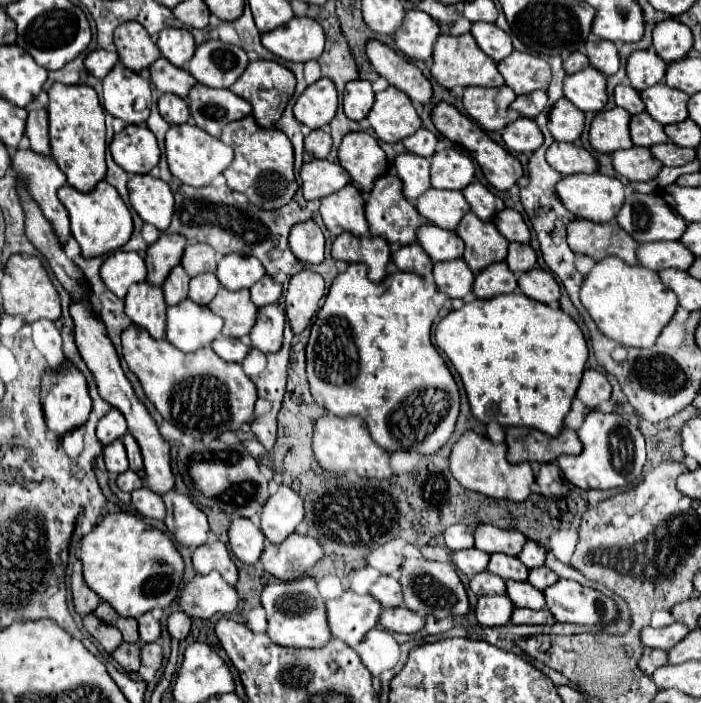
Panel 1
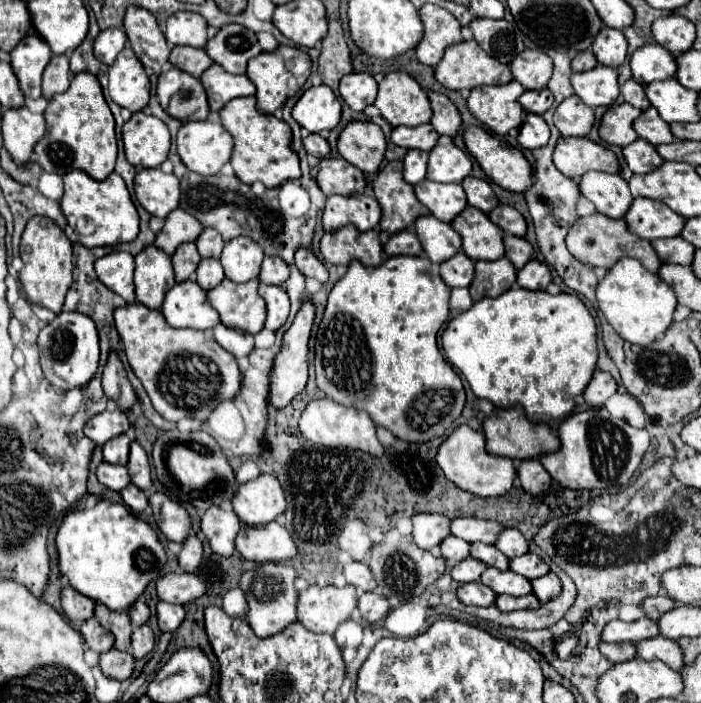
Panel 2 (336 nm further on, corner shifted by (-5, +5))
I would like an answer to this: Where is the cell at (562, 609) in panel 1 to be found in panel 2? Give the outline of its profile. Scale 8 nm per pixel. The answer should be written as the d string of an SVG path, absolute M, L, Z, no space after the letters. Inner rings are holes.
M549 571L547 575L543 577L537 577L537 579L531 579L531 587L533 587L533 595L543 603L543 601L549 601L553 597L557 597L557 593L561 593L561 581L559 577Z

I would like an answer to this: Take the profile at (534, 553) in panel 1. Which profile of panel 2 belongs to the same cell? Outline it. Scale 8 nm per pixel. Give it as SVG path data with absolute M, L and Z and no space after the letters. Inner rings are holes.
M507 527L507 529L503 529L503 531L499 533L499 537L497 537L497 541L495 541L495 547L497 547L503 555L507 555L509 559L519 557L519 555L523 555L523 553L529 551L529 545L527 545L525 537L523 537L517 529L513 529L513 527Z

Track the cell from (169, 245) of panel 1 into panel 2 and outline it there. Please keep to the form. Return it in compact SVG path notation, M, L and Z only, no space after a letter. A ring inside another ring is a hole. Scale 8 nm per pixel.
M175 209L173 213L167 215L165 227L157 233L155 243L159 245L159 249L171 255L181 243L195 241L201 235L201 231L203 225L195 217L191 217L187 211Z

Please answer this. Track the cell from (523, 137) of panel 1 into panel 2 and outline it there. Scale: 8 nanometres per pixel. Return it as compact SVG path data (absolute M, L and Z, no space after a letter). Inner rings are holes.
M527 113L525 123L519 129L517 141L521 143L521 147L531 149L531 151L537 147L543 147L549 141L549 125L545 123L545 119L541 115Z

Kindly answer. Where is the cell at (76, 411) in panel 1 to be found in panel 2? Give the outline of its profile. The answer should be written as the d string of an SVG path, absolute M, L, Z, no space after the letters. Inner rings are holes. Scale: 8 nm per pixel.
M61 311L39 333L41 367L57 391L69 391L87 385L99 367L99 333L95 321L77 311Z

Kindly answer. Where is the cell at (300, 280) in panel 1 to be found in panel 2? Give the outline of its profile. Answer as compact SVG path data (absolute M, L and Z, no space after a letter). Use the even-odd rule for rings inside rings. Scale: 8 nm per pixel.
M307 301L305 305L301 305L293 325L285 331L281 351L273 359L273 373L271 373L271 379L269 379L269 403L275 409L287 407L293 401L293 397L299 395L307 385L307 343L309 343L313 317L315 317L315 307L313 307L311 301Z

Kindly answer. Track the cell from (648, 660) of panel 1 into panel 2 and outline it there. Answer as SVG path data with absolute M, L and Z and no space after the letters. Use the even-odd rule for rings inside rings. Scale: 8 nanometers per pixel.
M599 643L599 651L611 663L629 661L629 659L633 659L637 655L633 643Z

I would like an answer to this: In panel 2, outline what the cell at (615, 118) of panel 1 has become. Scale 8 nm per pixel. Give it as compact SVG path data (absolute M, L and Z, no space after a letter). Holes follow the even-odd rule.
M619 103L611 105L599 127L599 137L609 143L609 145L619 145L625 147L637 139L637 133L633 131L633 121L639 117L639 109L635 109L629 103Z

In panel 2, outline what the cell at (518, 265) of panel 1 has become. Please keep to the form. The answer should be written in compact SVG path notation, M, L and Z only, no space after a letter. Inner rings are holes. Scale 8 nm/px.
M505 235L505 257L513 263L515 269L521 269L533 253L533 247L529 245L527 239L523 237L513 237L513 235Z

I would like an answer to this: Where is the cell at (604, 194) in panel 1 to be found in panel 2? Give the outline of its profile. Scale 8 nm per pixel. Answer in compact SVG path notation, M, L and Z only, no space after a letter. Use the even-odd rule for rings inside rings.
M589 171L581 177L581 193L597 207L599 213L611 219L623 219L633 203L629 185L621 175Z

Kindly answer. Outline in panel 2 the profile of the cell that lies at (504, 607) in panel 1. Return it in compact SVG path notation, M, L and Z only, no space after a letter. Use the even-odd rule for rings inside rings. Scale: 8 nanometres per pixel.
M465 583L457 589L457 597L463 605L479 605L479 607L489 607L495 601L495 593L481 585L481 583Z

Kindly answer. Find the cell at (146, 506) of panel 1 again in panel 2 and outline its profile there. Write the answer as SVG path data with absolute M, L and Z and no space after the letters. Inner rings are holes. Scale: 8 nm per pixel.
M133 483L127 485L125 489L121 489L121 499L131 509L131 513L135 513L135 515L143 513L147 509L147 505L149 505L147 495L141 489L137 489Z

